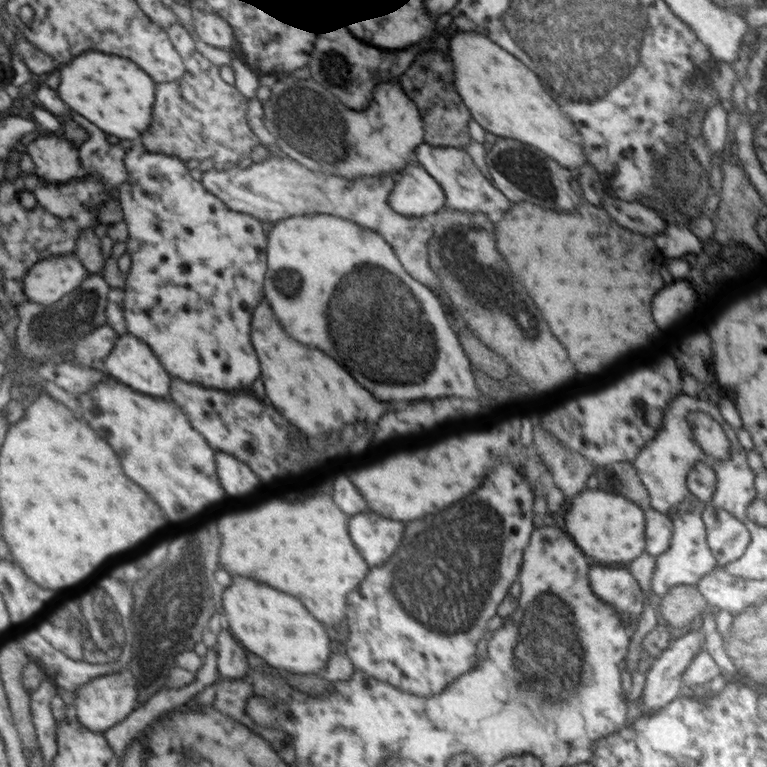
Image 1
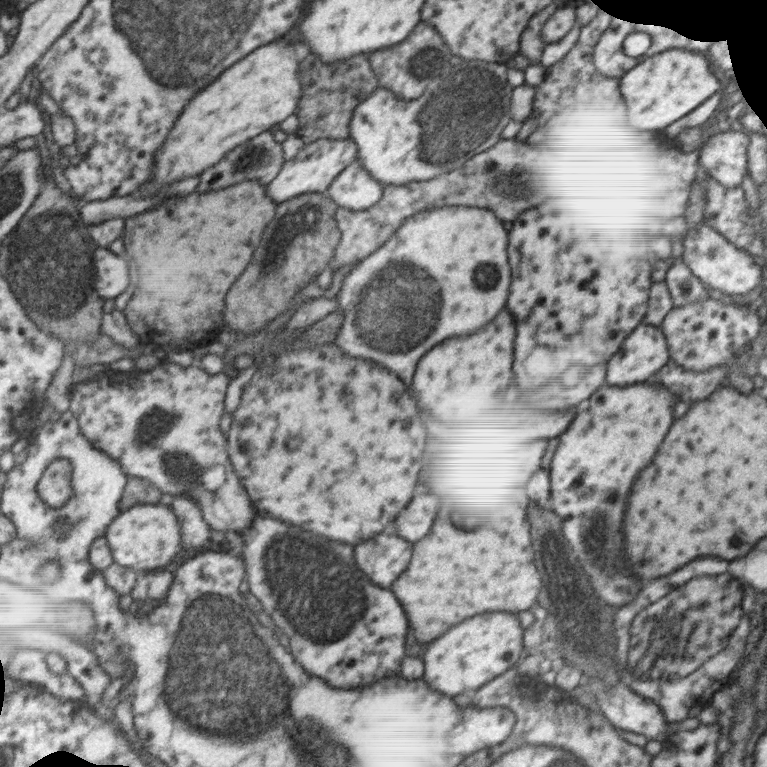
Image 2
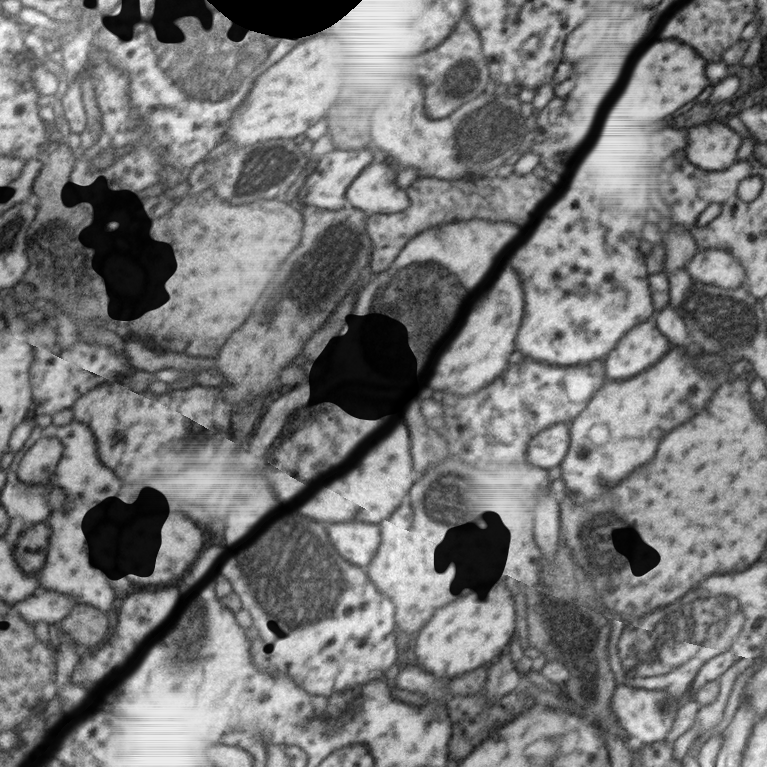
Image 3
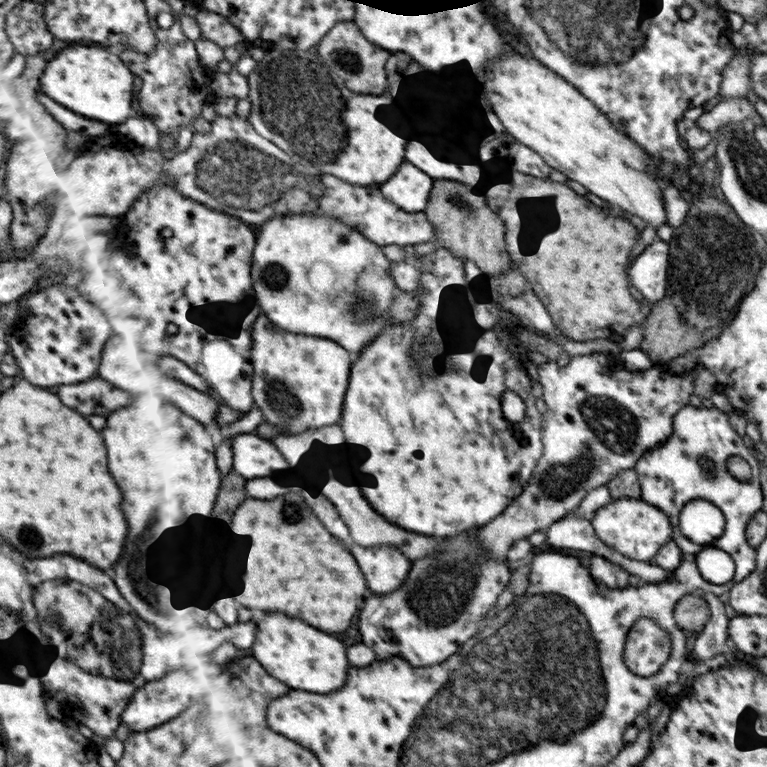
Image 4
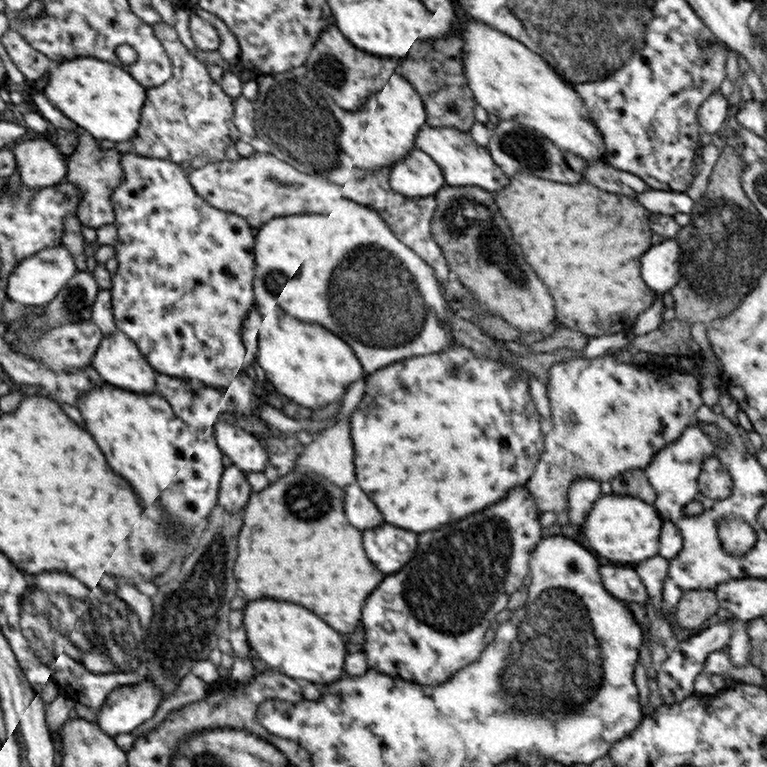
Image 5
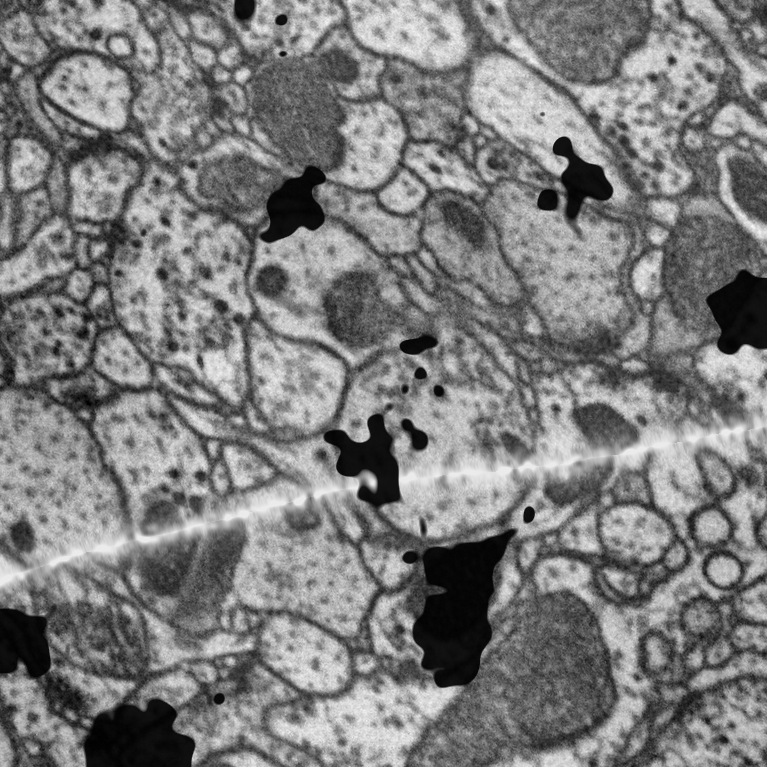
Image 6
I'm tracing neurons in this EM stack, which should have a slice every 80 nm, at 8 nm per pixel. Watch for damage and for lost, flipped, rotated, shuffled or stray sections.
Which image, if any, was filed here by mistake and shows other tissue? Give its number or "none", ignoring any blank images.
none

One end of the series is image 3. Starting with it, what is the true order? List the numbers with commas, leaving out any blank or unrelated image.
3, 1, 5, 2, 6, 4

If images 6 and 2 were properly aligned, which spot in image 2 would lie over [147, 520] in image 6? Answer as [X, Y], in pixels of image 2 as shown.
[613, 515]

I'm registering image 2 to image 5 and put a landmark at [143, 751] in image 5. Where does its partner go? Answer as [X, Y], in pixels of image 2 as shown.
[629, 761]

